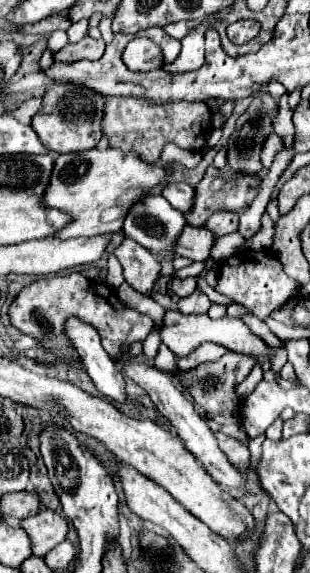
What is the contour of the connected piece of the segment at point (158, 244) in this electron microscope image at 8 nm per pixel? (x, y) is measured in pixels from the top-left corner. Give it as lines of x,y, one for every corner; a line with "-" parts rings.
143,195
137,203
133,203
133,207
129,209
123,229
127,233
127,237
135,239
137,243
141,243
143,247
147,247
149,251
153,251
155,255
159,255
161,259
173,259
173,243
177,239
177,235
181,233
181,227
185,225
185,217
181,211
177,211
175,207
169,205
169,201
163,195

